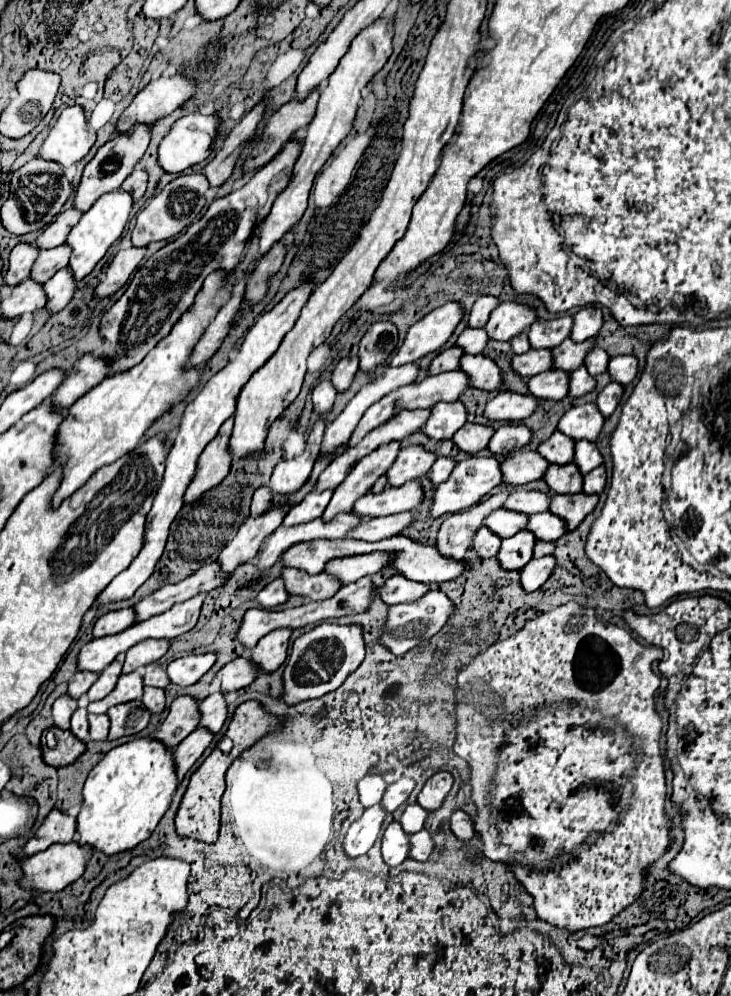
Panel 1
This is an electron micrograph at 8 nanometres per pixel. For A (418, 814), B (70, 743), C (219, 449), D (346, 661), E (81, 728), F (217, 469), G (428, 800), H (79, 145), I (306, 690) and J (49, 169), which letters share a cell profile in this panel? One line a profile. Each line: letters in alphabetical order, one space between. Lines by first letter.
A
B
C F
D I
E
G
H
J

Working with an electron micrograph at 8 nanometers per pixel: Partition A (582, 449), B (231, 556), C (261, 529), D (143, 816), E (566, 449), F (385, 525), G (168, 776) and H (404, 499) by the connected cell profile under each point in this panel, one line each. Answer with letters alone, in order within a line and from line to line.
A
B C
D G
E
F
H

